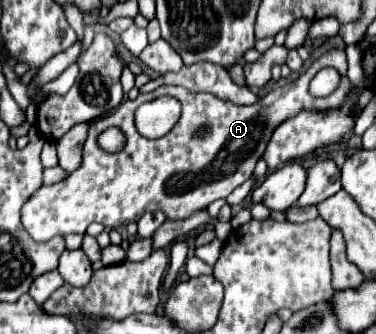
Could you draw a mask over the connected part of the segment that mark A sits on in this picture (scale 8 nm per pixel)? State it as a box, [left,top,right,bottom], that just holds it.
[22,48,352,242]

